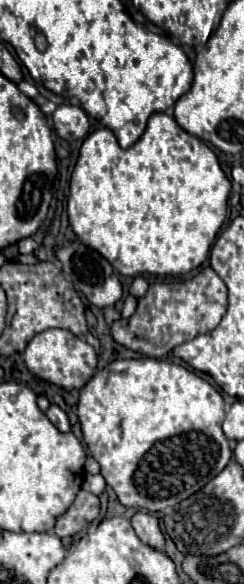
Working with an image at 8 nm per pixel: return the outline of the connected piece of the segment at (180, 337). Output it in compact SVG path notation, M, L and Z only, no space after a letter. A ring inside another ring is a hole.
M205 267L193 279L183 283L153 283L145 299L139 299L135 315L113 323L111 333L117 343L131 351L139 351L149 357L163 357L175 345L215 329L225 311L227 287L211 267Z

